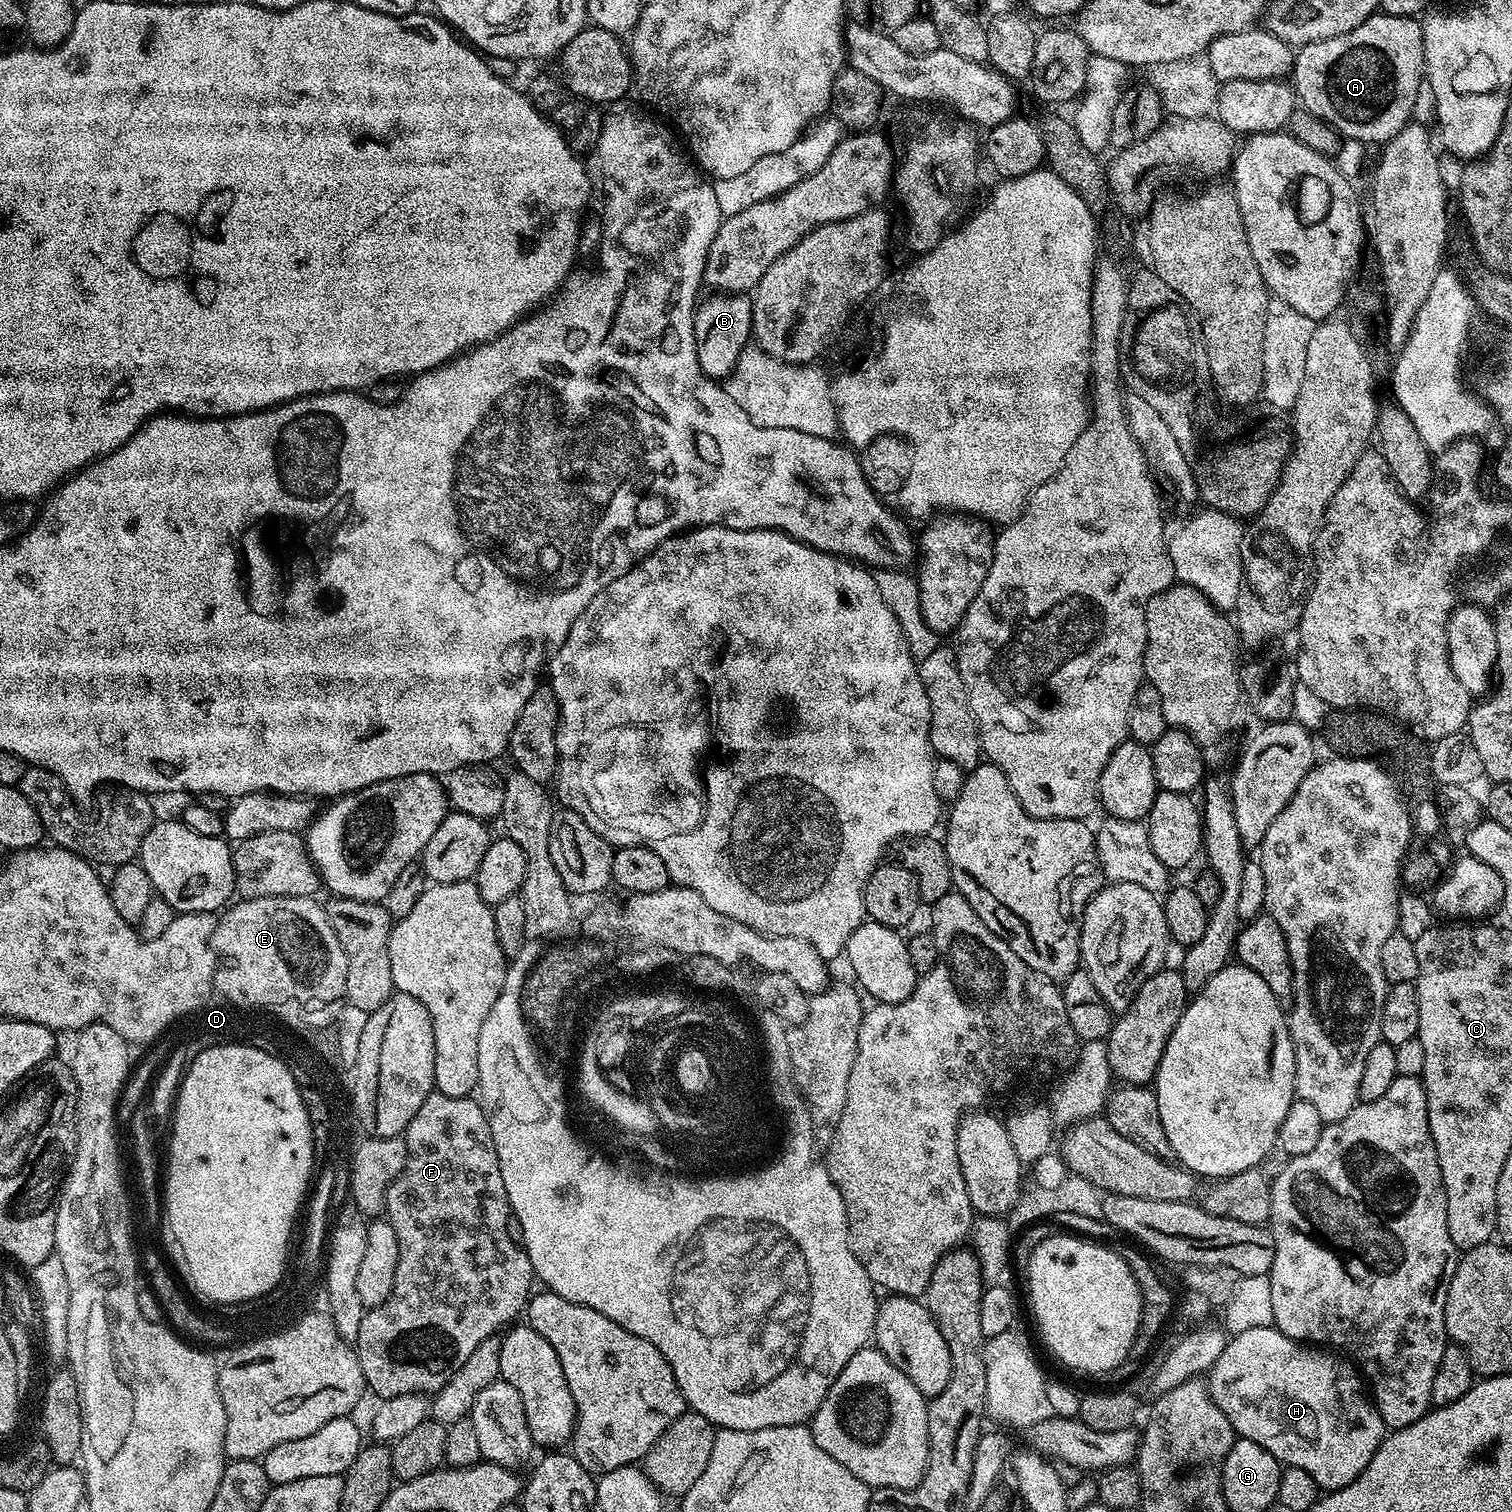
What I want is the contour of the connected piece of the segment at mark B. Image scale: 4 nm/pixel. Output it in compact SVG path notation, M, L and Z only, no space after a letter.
M722 292L709 297L709 300L701 299L697 303L694 316L694 342L698 350L698 366L702 366L705 376L720 382L731 374L741 353L749 345L752 335L752 297L739 292Z

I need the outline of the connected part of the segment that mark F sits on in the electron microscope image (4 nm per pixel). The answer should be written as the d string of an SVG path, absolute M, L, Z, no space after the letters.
M433 1090L426 1098L426 1102L418 1106L418 1114L414 1114L402 1139L408 1147L408 1157L400 1173L392 1179L384 1199L386 1218L394 1226L394 1234L398 1234L398 1270L394 1270L394 1290L390 1290L390 1298L386 1298L386 1302L365 1311L362 1326L358 1326L358 1338L354 1342L354 1351L364 1375L365 1385L371 1391L373 1388L380 1398L415 1392L436 1393L452 1377L453 1372L459 1370L462 1362L466 1362L466 1358L470 1358L470 1354L478 1350L482 1341L495 1337L501 1329L517 1319L515 1316L519 1312L521 1315L525 1311L530 1293L533 1291L532 1284L534 1285L530 1258L524 1253L523 1247L510 1238L510 1233L506 1230L506 1222L510 1218L508 1195L506 1186L502 1186L502 1170L498 1166L494 1138L490 1134L490 1126L483 1107L475 1099L466 1096L447 1096Z

